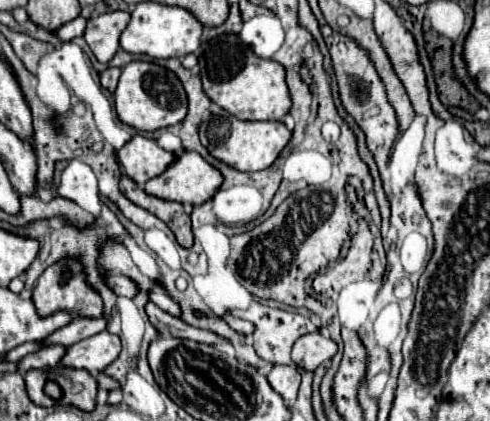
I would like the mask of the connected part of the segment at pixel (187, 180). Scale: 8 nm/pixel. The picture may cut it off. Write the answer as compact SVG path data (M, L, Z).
M185 152L185 154L177 154L177 162L173 166L169 166L161 176L151 178L145 184L145 192L163 200L173 200L173 202L181 202L181 204L205 204L209 202L215 192L221 188L223 184L223 174L211 166L203 156L199 156L197 152Z

